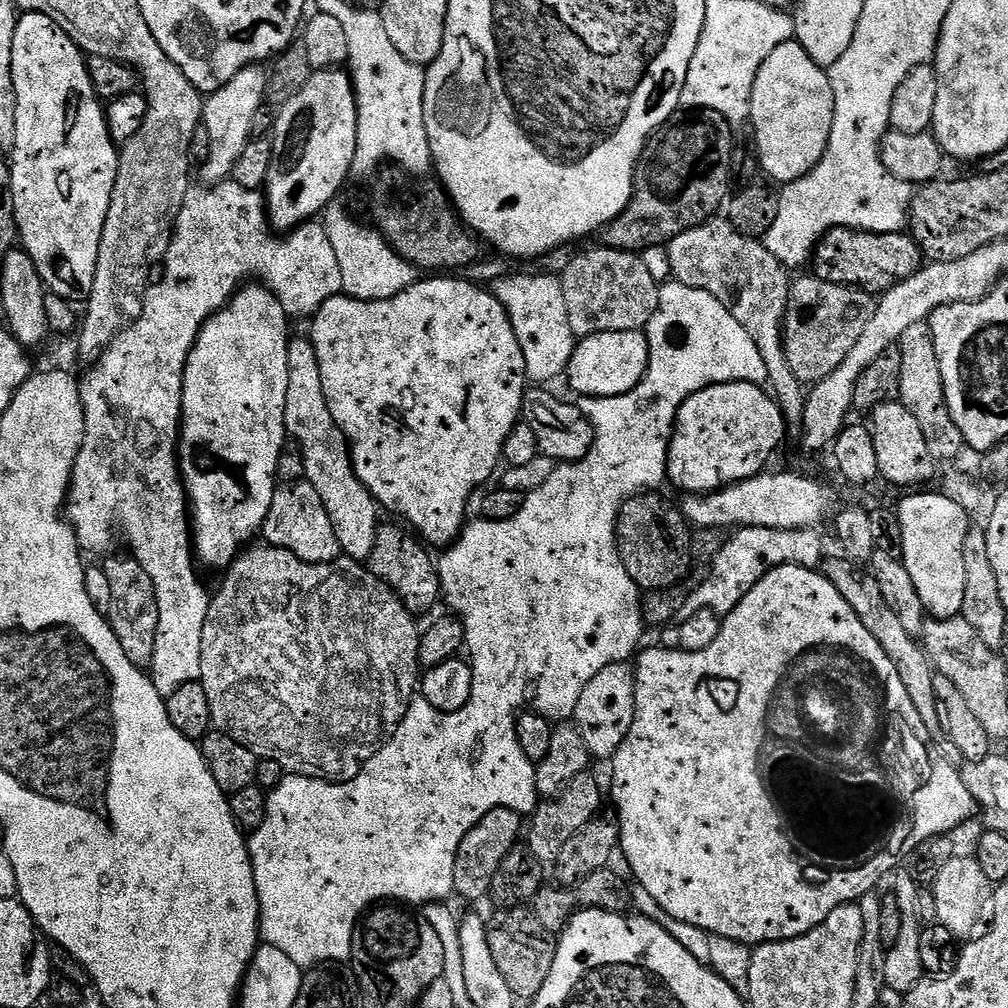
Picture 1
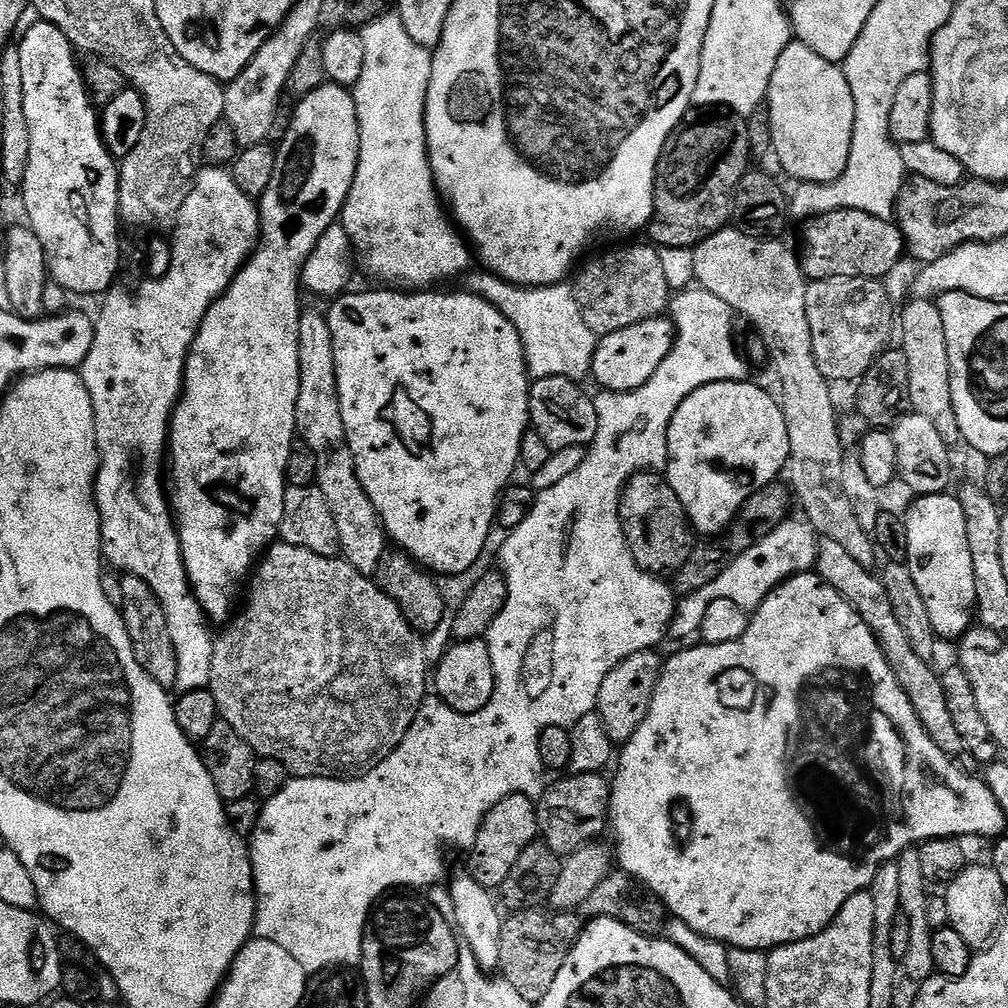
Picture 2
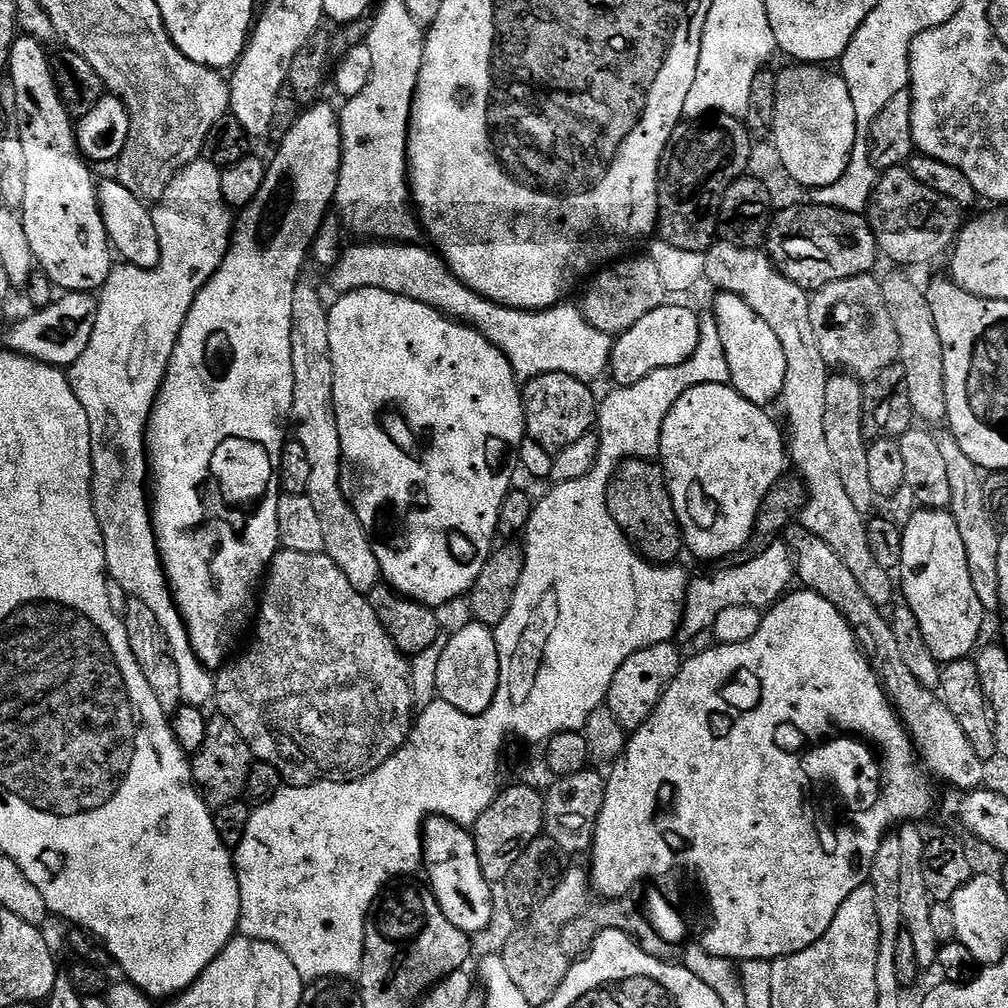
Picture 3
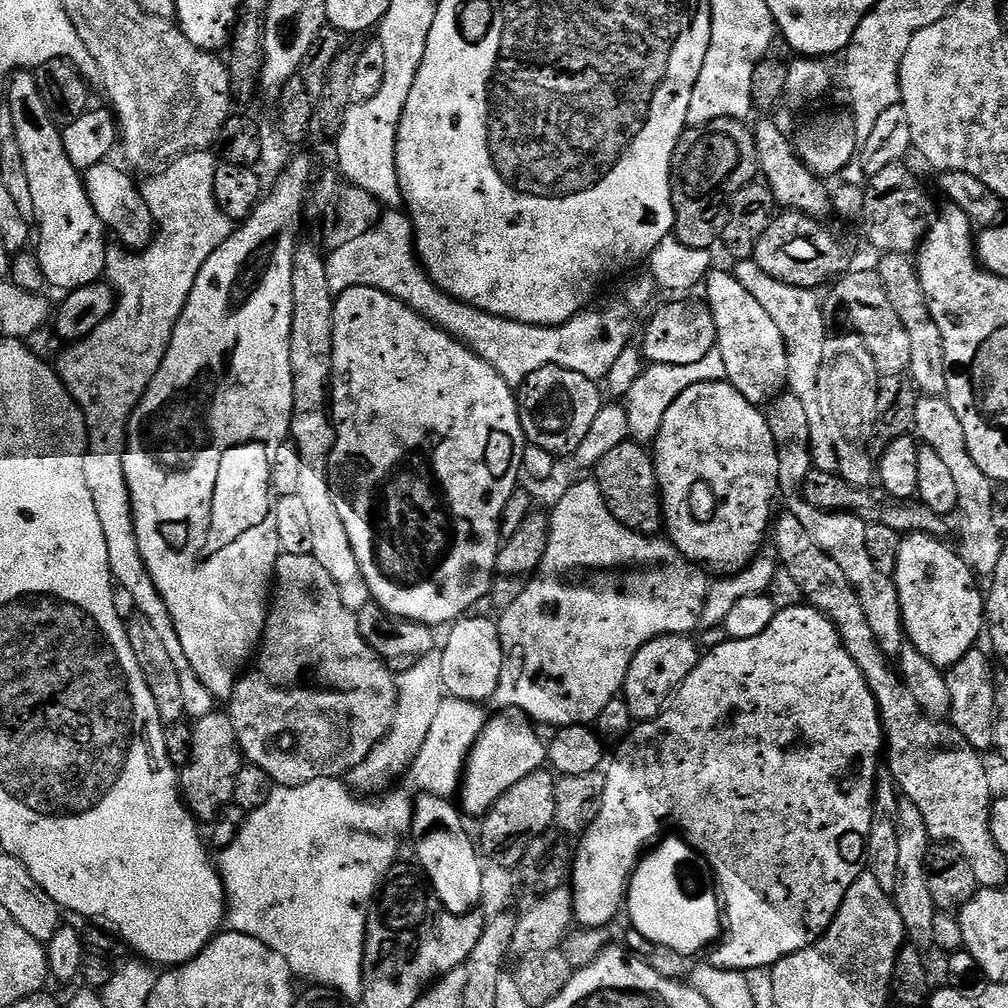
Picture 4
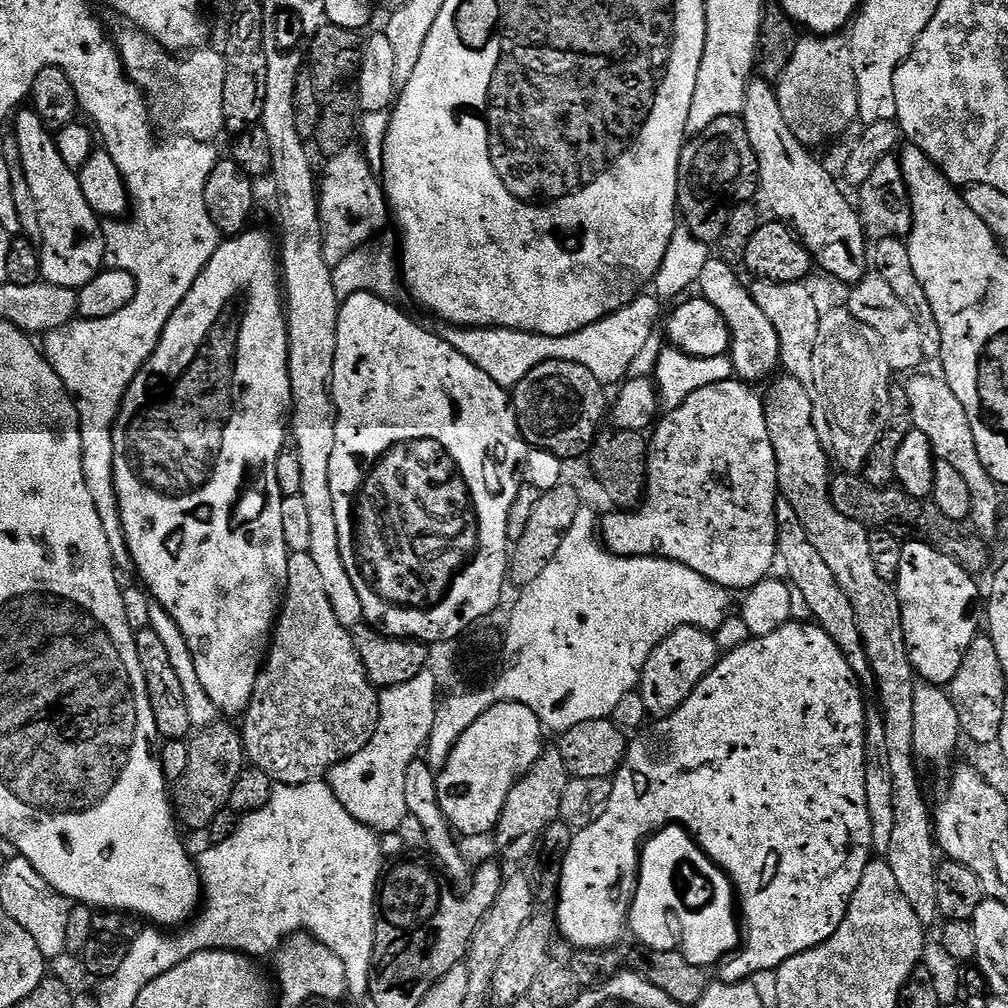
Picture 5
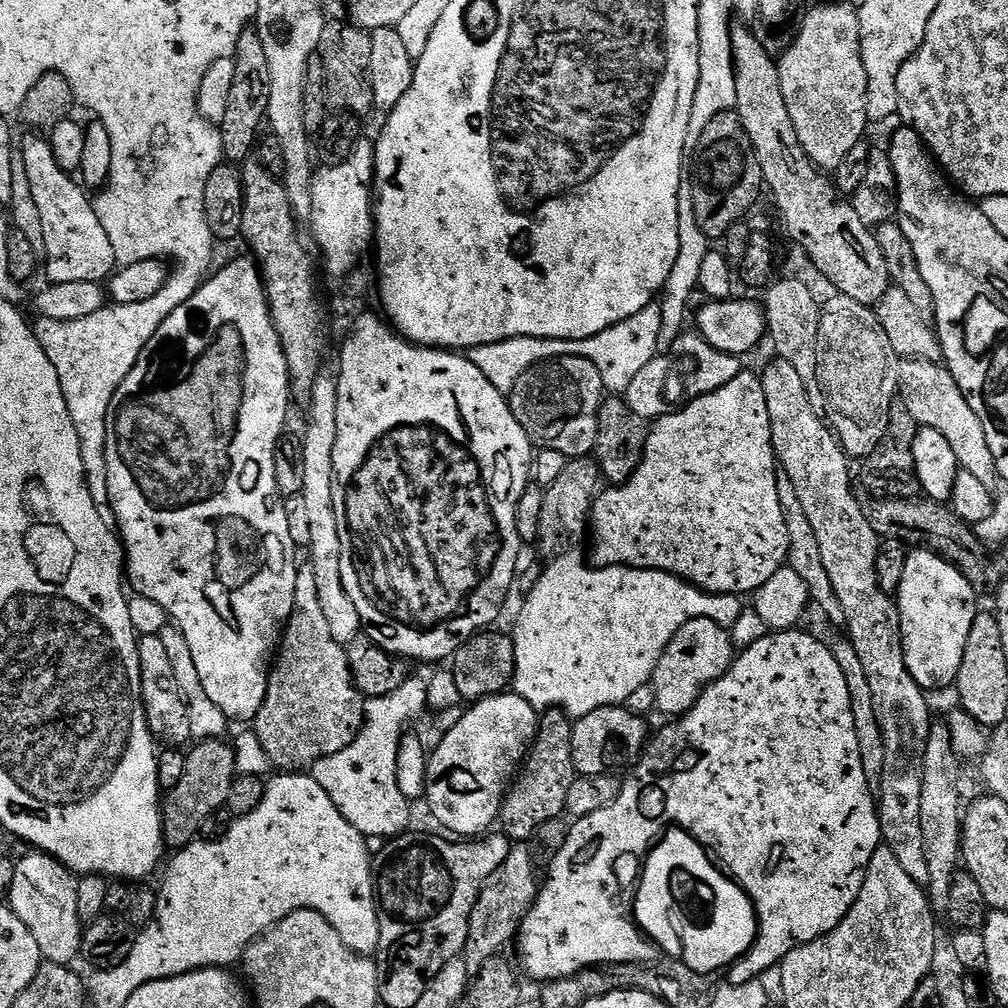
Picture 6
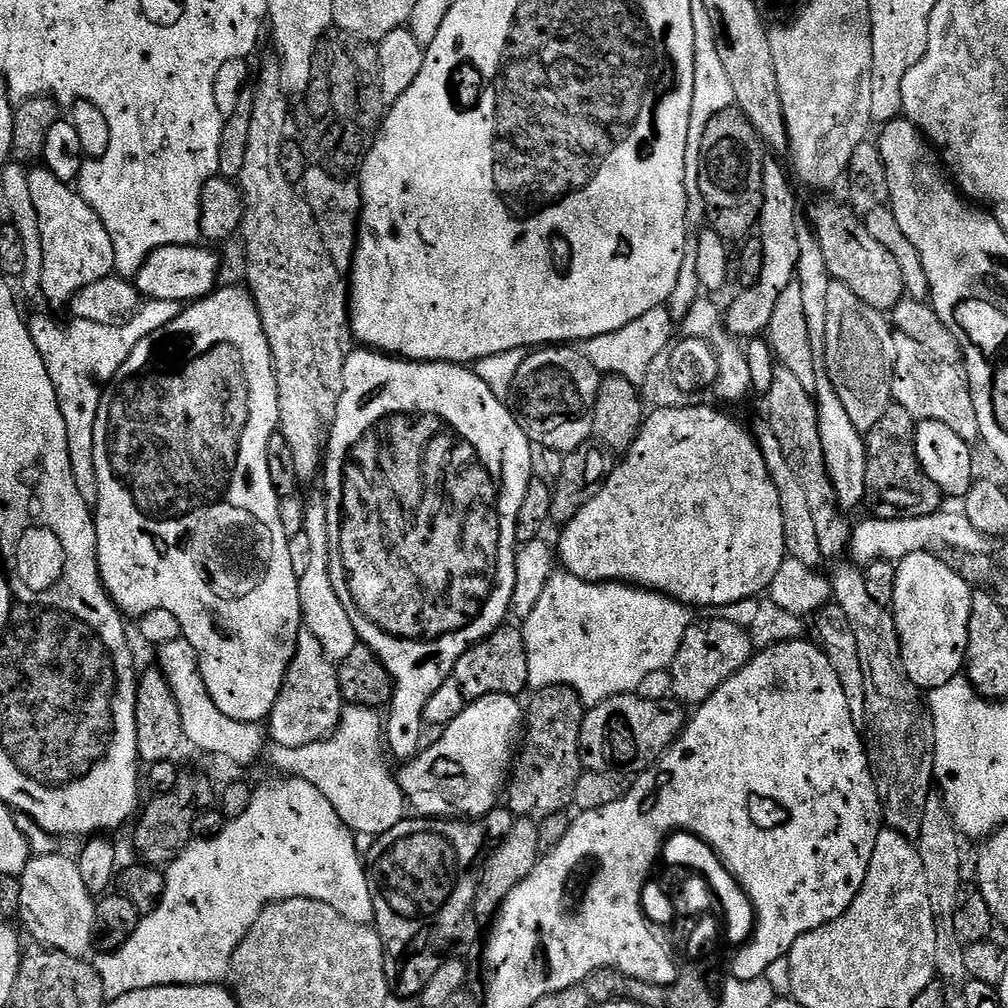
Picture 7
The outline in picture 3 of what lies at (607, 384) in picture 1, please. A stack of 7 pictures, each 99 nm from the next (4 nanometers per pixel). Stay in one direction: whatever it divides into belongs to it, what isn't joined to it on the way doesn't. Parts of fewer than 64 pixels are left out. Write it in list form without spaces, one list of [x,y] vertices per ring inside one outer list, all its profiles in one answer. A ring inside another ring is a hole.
[[[665,302],[658,310],[650,310],[646,318],[634,322],[630,330],[619,333],[612,345],[610,361],[610,376],[621,388],[634,386],[634,382],[642,382],[646,374],[654,374],[654,370],[662,370],[670,366],[678,366],[686,362],[698,350],[700,345],[700,330],[702,320],[699,320],[688,308],[680,304]]]

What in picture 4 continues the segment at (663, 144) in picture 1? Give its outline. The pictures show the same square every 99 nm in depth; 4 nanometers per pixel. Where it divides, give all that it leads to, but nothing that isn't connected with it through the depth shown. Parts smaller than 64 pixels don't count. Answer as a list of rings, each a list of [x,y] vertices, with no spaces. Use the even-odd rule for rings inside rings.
[[[739,119],[715,120],[700,128],[688,128],[680,135],[672,155],[672,201],[676,219],[674,236],[686,247],[705,249],[713,247],[712,244],[719,245],[728,221],[727,210],[732,197],[757,179],[756,137],[753,129],[744,124],[747,123]]]

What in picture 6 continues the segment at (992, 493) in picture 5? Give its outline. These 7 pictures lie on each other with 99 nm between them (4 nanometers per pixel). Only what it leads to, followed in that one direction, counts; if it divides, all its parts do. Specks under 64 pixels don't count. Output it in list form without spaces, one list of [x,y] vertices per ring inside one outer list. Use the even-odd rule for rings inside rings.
[[[904,360],[900,366],[899,399],[919,427],[938,430],[946,442],[954,446],[954,454],[963,471],[974,474],[982,486],[995,489],[998,477],[994,454],[990,454],[990,446],[986,446],[986,430],[982,430],[980,413],[968,403],[965,389],[956,385],[955,378],[942,365],[934,360]]]

